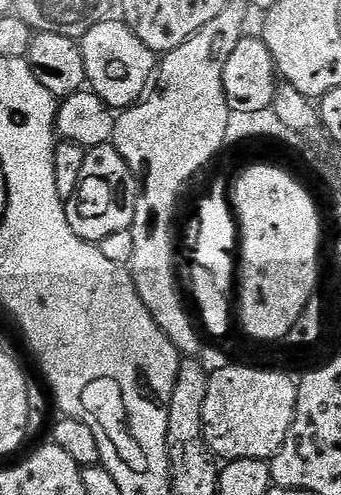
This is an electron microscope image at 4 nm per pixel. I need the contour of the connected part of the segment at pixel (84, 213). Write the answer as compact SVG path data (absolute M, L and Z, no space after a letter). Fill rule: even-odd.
M111 144L91 147L86 164L82 164L82 176L78 176L78 188L66 202L70 228L82 241L93 244L99 244L114 232L131 230L137 193L138 180L116 149Z

